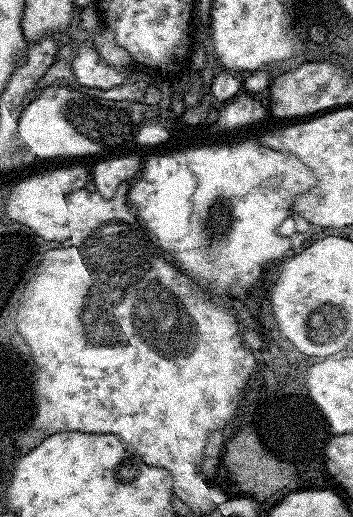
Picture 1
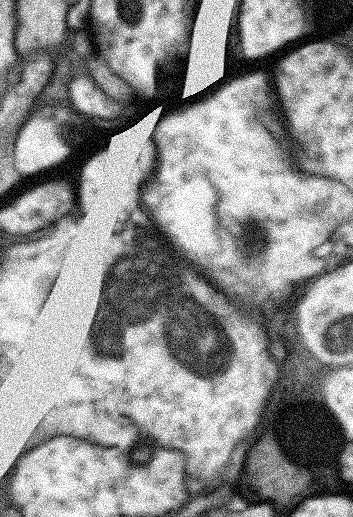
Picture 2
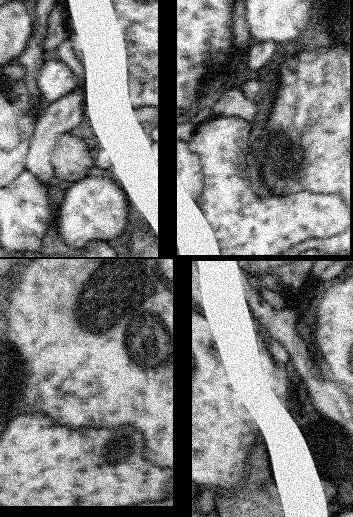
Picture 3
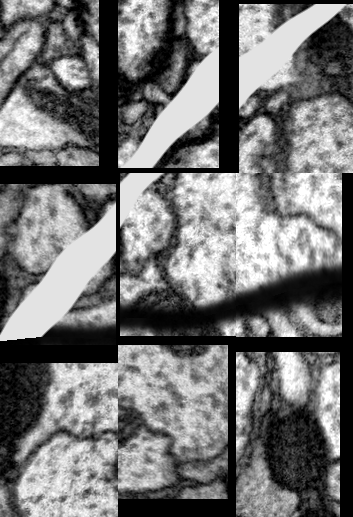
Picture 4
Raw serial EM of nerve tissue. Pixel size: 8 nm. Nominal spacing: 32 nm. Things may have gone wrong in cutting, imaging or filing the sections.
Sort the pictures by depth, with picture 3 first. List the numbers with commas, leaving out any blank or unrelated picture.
3, 4, 2, 1

